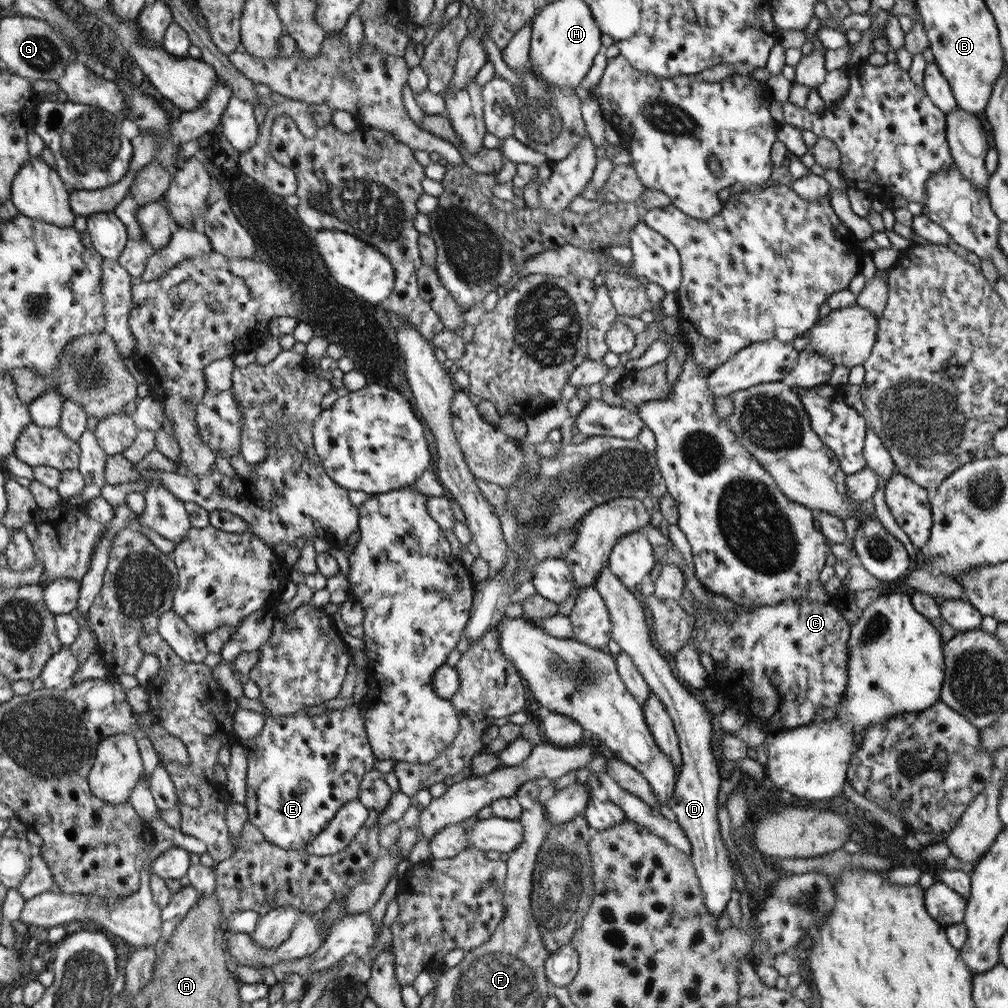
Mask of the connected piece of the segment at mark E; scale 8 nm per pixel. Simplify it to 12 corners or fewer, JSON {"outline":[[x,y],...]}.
{"outline":[[358,705],[266,716],[247,822],[307,850],[374,768]]}

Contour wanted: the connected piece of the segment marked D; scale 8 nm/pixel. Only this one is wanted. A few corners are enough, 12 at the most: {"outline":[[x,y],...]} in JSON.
{"outline":[[607,565],[595,586],[614,640],[673,721],[668,809],[718,916],[735,868],[716,818],[709,710],[654,647],[639,595]]}

